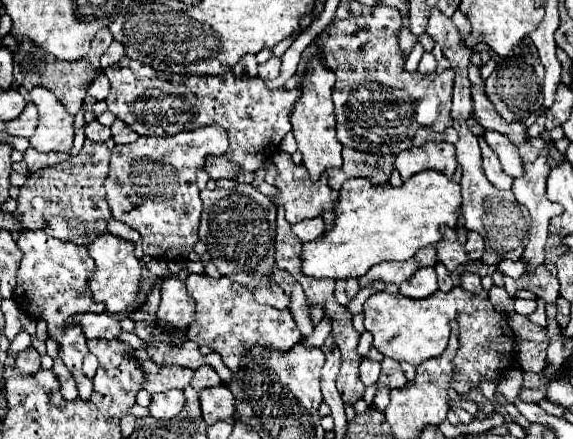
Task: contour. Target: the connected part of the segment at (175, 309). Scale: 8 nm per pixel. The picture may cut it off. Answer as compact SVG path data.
M176 277L164 279L158 319L176 331L190 327L194 321L194 299L188 295L184 281Z

